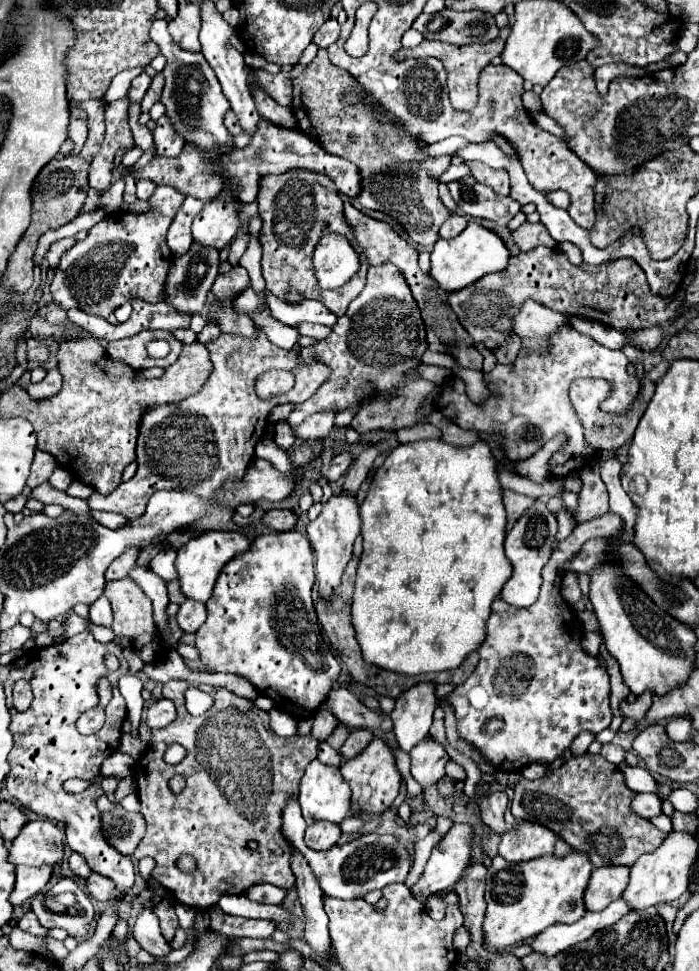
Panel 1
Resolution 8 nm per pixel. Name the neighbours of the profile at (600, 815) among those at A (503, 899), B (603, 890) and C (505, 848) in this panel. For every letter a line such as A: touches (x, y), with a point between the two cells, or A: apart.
A: touches (587, 856)
B: touches (612, 865)
C: touches (540, 825)

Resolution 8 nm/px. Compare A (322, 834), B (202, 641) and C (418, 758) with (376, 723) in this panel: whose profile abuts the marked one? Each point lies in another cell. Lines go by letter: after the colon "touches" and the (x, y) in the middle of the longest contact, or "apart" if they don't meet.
A: apart
B: touches (326, 696)
C: apart

